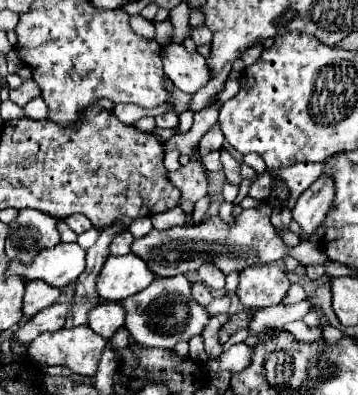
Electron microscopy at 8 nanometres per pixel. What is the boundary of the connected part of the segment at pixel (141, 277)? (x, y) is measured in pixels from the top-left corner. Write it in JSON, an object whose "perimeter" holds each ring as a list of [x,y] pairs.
{"perimeter":[[[137,254],[109,256],[97,278],[97,294],[111,302],[123,300],[145,290],[153,278],[155,274],[145,266],[143,258],[137,258]]]}

